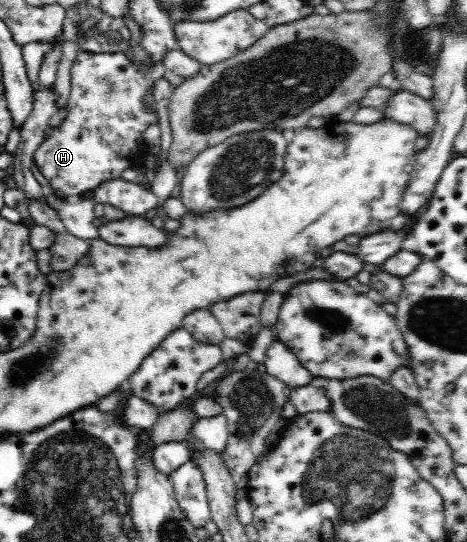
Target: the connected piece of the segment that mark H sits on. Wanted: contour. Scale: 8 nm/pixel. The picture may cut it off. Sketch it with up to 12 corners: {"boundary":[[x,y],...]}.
{"boundary":[[79,52],[70,112],[34,154],[75,199],[144,168],[166,71]]}

